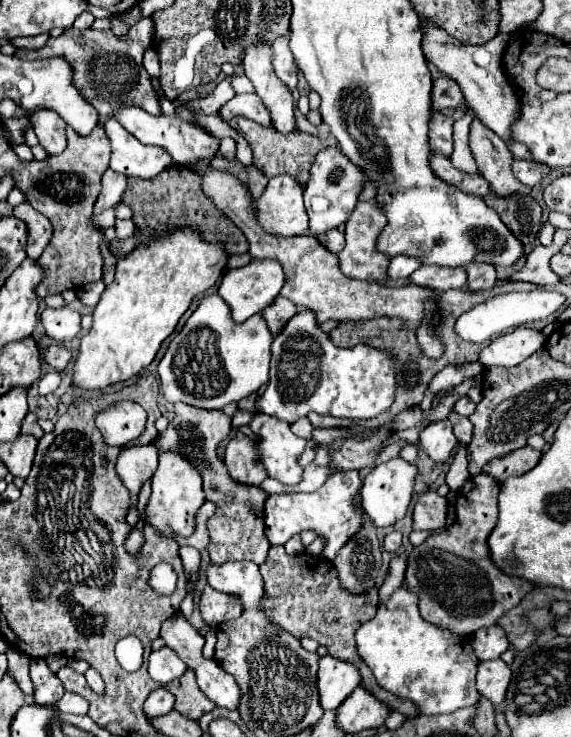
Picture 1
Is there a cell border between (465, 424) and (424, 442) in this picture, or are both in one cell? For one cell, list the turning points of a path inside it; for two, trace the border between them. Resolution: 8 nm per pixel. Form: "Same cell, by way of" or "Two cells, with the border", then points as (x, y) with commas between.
Two cells, with the border (448, 419), (448, 421), (452, 424), (453, 434), (456, 436), (456, 441), (458, 441), (458, 444)

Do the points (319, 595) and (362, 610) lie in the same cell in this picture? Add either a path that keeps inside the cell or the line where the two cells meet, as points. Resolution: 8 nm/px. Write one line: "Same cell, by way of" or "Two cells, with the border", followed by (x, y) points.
Same cell, by way of (339, 605)

